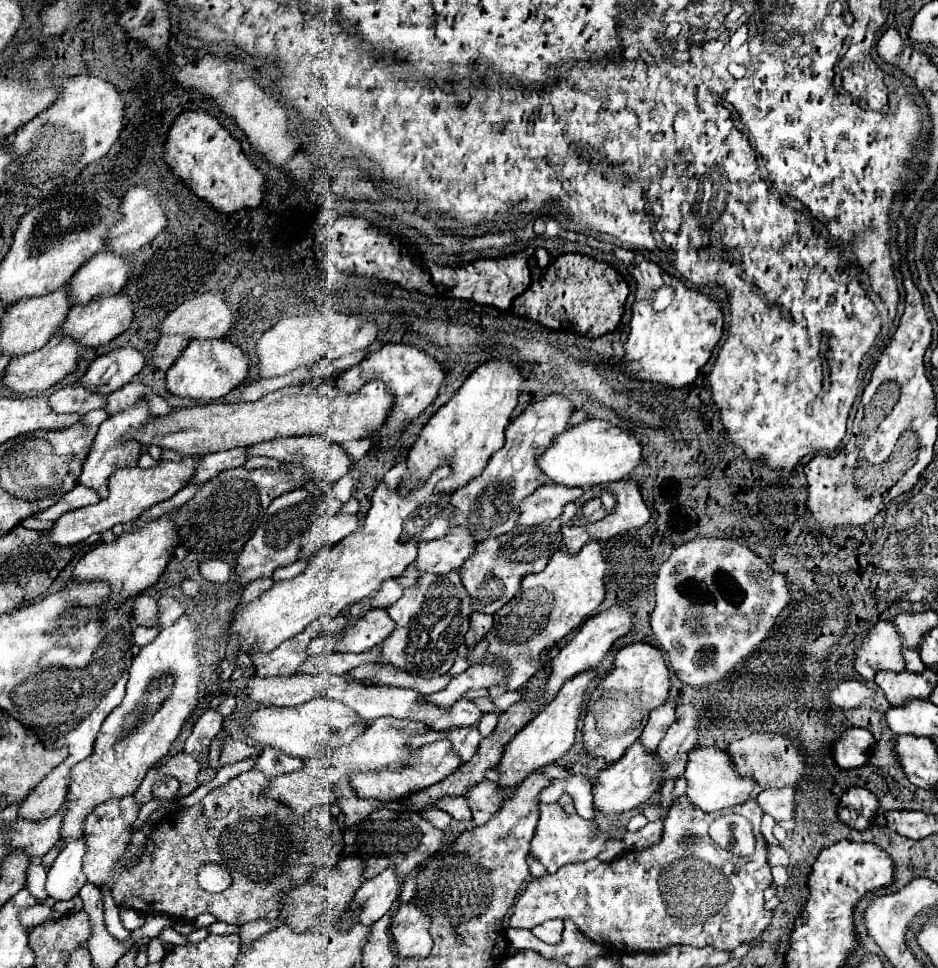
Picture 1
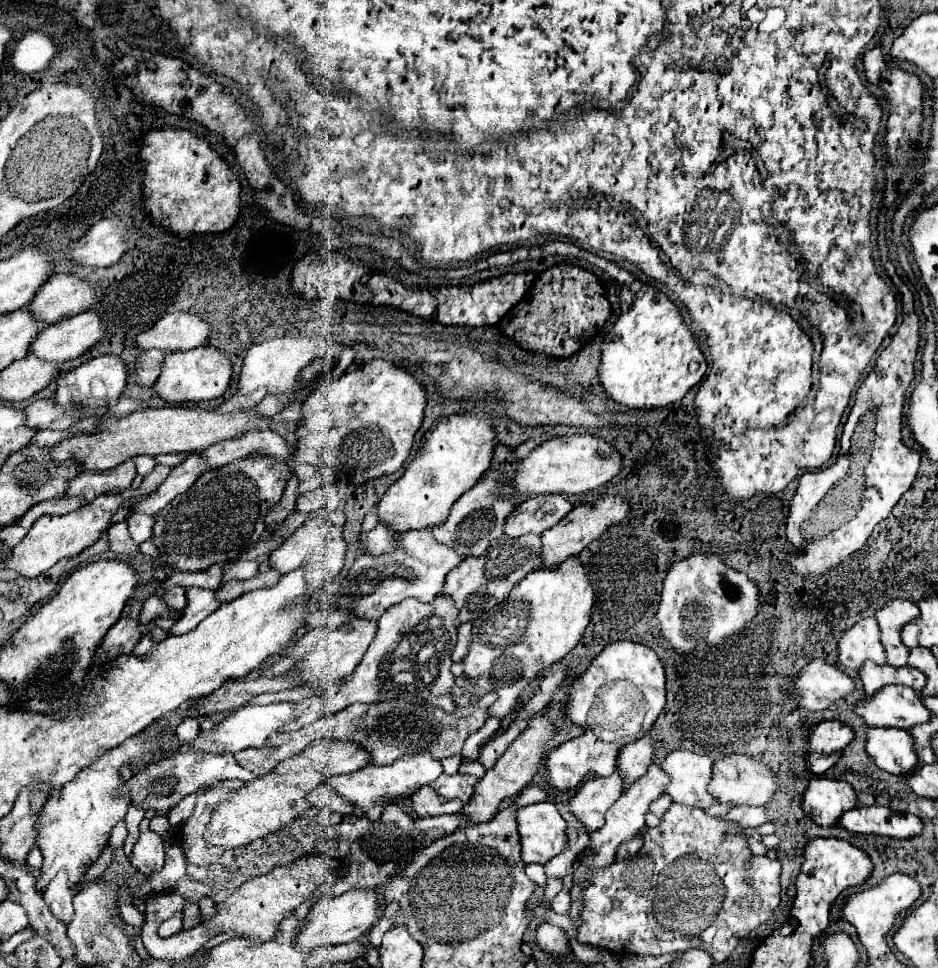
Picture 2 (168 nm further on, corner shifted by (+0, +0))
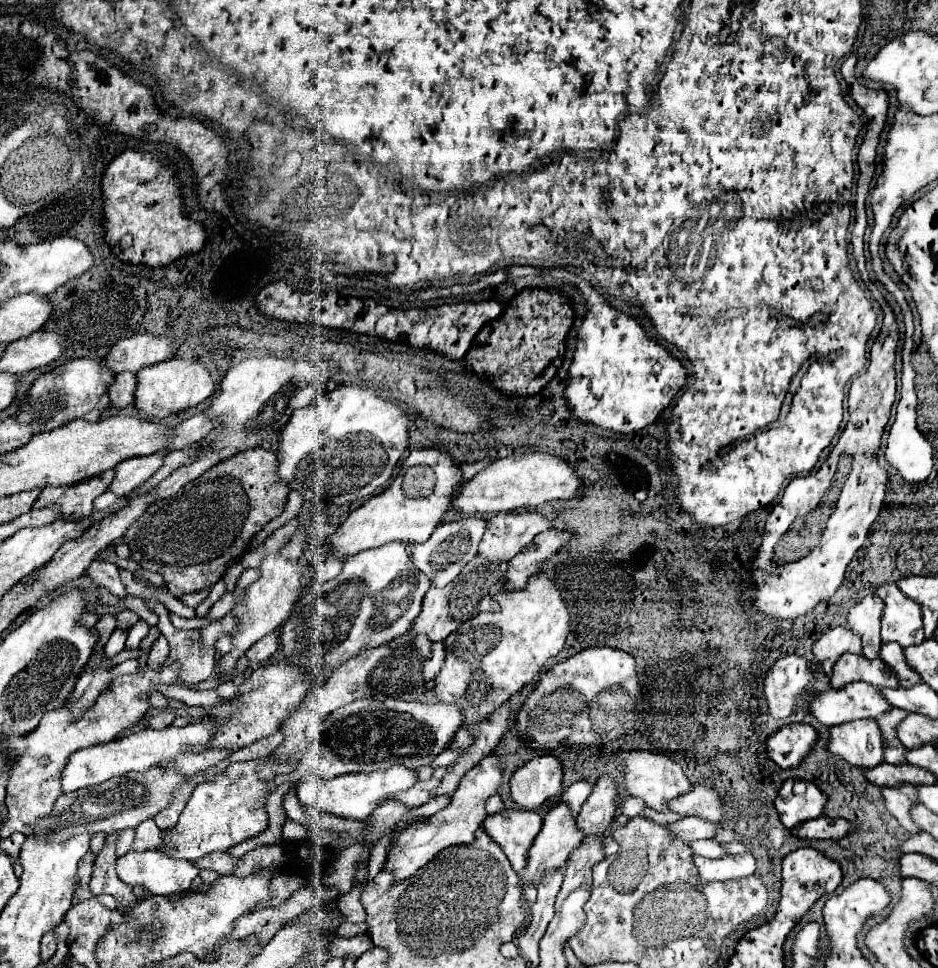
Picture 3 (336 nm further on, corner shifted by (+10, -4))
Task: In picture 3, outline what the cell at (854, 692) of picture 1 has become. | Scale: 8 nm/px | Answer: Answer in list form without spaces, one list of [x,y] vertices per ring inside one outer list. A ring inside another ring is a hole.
[[[787,655],[777,659],[765,677],[765,695],[771,717],[791,717],[797,709],[797,699],[815,679],[815,671],[803,657]]]

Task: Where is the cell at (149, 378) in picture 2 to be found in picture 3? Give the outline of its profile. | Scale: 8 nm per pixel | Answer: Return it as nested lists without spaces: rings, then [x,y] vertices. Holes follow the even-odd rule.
[[[119,373],[113,381],[113,385],[109,387],[109,397],[111,397],[111,405],[115,407],[125,407],[129,403],[135,401],[135,389],[137,389],[137,377],[135,373]]]

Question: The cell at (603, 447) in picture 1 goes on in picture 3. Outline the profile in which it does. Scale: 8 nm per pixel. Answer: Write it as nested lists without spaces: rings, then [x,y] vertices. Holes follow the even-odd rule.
[[[519,453],[493,461],[485,471],[467,481],[453,499],[453,507],[463,515],[473,513],[509,513],[525,507],[537,507],[553,499],[573,499],[583,489],[583,481],[567,459],[551,453]]]

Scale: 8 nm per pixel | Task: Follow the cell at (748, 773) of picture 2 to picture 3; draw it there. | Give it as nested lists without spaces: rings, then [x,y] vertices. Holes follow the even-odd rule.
[[[695,785],[687,795],[673,799],[669,809],[685,817],[697,815],[709,821],[721,821],[725,817],[723,795],[715,787],[707,787],[707,785]]]

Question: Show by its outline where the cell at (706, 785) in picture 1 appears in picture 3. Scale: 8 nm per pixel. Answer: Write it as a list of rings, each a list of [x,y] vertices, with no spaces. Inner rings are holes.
[[[621,751],[615,755],[619,761],[623,761],[623,771],[619,775],[619,785],[623,791],[627,791],[633,797],[643,799],[651,809],[667,813],[669,801],[685,795],[691,789],[691,781],[685,775],[683,767],[677,765],[673,759],[665,757],[663,753],[651,753],[651,751]]]

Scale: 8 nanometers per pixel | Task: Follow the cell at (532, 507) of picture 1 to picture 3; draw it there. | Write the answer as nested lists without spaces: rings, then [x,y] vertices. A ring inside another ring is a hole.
[[[537,511],[497,513],[487,519],[487,531],[481,539],[479,553],[491,563],[511,561],[527,547],[537,533],[551,528],[552,522]]]

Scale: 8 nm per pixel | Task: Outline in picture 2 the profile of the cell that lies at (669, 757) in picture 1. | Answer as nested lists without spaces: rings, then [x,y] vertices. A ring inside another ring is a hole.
[[[655,759],[651,765],[649,765],[649,771],[645,777],[641,777],[639,781],[635,781],[619,799],[617,803],[613,803],[613,807],[607,811],[605,815],[605,825],[597,831],[593,831],[589,835],[589,845],[585,849],[585,853],[581,853],[581,863],[579,867],[573,871],[573,887],[571,887],[571,909],[569,909],[569,917],[573,921],[573,931],[565,931],[565,937],[567,941],[571,941],[575,935],[577,935],[577,929],[581,925],[581,887],[583,883],[589,883],[589,871],[591,869],[605,869],[609,867],[613,861],[615,861],[615,855],[617,855],[617,849],[623,841],[631,839],[639,829],[645,827],[645,813],[649,811],[649,805],[659,797],[663,795],[663,787],[669,783],[669,777],[663,773],[659,761]]]

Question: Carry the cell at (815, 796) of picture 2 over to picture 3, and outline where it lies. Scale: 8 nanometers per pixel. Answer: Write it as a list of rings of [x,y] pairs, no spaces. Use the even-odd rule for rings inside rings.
[[[789,779],[781,785],[779,797],[775,799],[775,807],[785,827],[795,829],[797,825],[817,819],[823,815],[829,797],[811,781]]]

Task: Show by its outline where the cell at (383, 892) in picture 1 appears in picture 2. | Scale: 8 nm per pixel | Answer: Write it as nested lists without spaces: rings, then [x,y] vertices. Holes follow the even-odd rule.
[[[357,889],[357,891],[347,891],[339,897],[333,899],[321,899],[317,901],[309,915],[307,915],[307,923],[299,929],[295,943],[297,947],[301,947],[303,951],[311,951],[323,945],[341,945],[341,943],[349,943],[359,939],[361,935],[365,935],[373,925],[377,925],[377,921],[381,919],[381,893],[377,891],[369,891],[369,889]]]

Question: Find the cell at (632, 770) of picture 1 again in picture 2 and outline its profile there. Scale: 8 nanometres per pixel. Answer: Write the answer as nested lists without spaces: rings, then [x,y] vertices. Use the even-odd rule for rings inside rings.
[[[619,771],[605,779],[589,779],[569,801],[569,811],[579,819],[581,831],[591,833],[605,823],[607,809],[621,797],[623,779]]]

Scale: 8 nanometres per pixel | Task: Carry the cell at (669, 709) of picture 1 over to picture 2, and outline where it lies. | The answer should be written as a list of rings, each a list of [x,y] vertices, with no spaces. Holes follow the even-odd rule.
[[[649,735],[637,739],[635,743],[629,743],[621,749],[617,757],[617,769],[623,777],[623,789],[627,789],[631,783],[635,783],[639,777],[647,773],[647,767],[653,757],[653,739]]]

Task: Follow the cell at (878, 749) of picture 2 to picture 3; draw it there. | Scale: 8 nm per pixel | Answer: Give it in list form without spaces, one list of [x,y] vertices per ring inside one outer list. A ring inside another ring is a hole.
[[[859,719],[831,727],[827,747],[831,753],[861,769],[871,769],[885,761],[883,733],[873,719]]]

